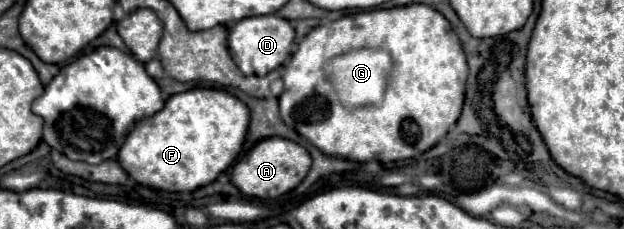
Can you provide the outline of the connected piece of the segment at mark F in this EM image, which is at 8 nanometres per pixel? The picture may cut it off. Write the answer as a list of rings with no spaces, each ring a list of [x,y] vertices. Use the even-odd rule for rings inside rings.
[[[190,89],[172,95],[164,109],[136,123],[118,161],[140,185],[164,191],[194,191],[212,183],[238,157],[250,121],[248,107],[220,89]]]

